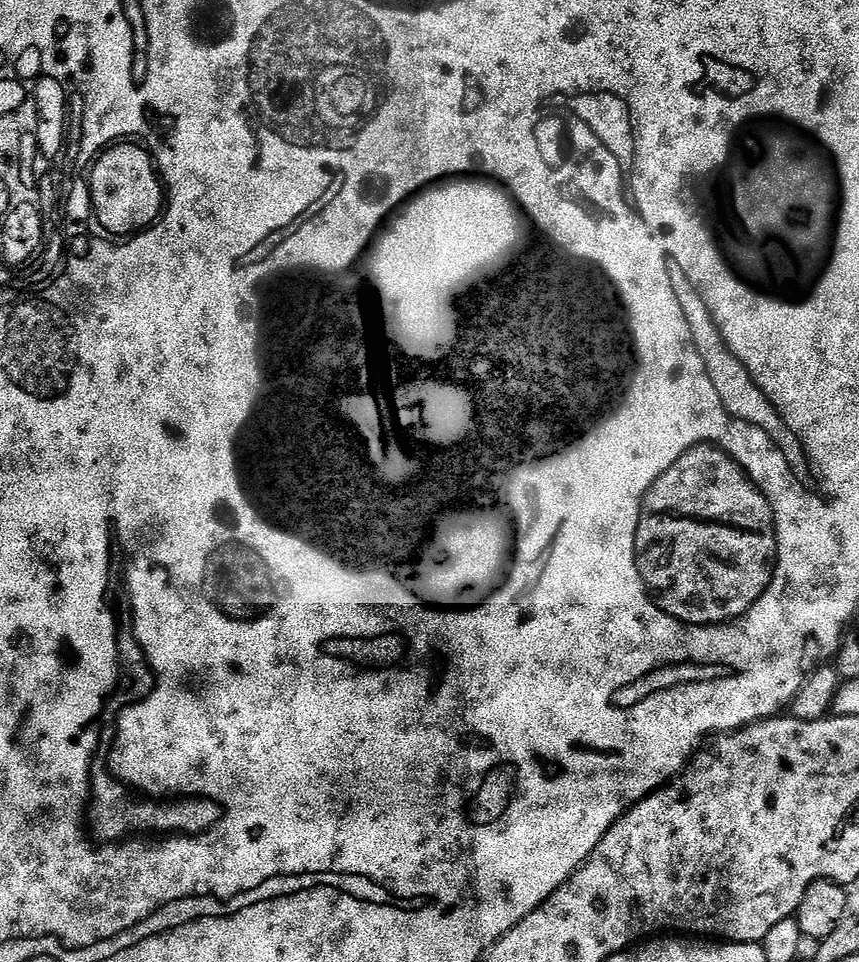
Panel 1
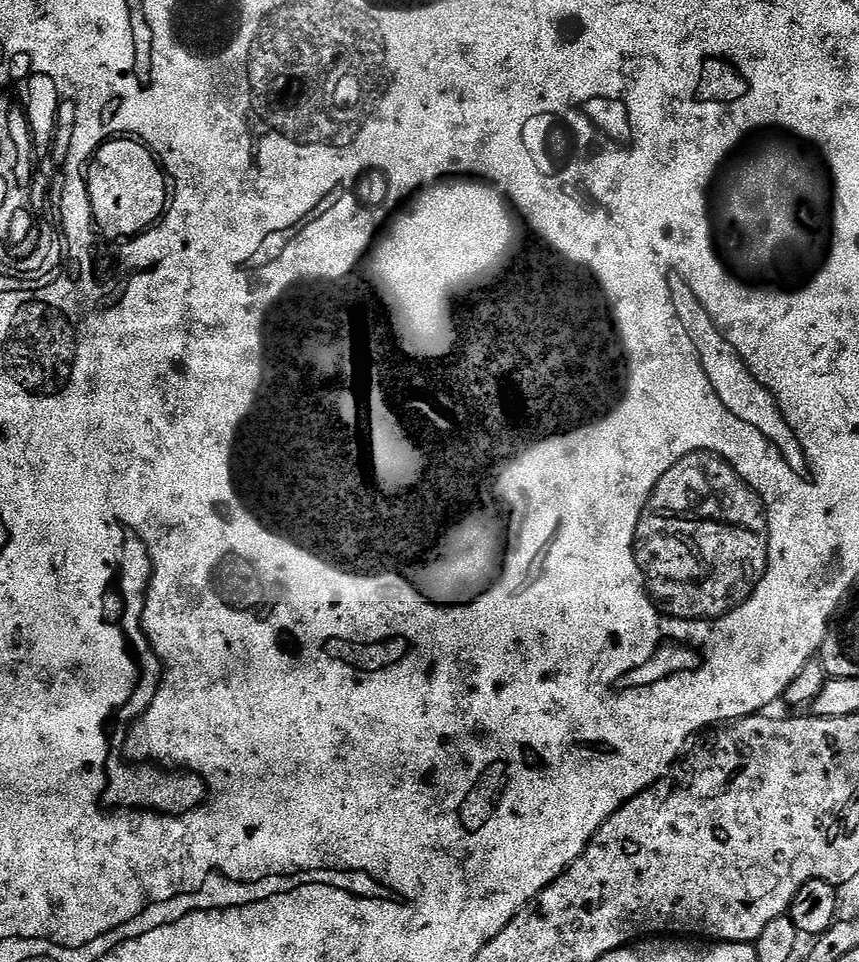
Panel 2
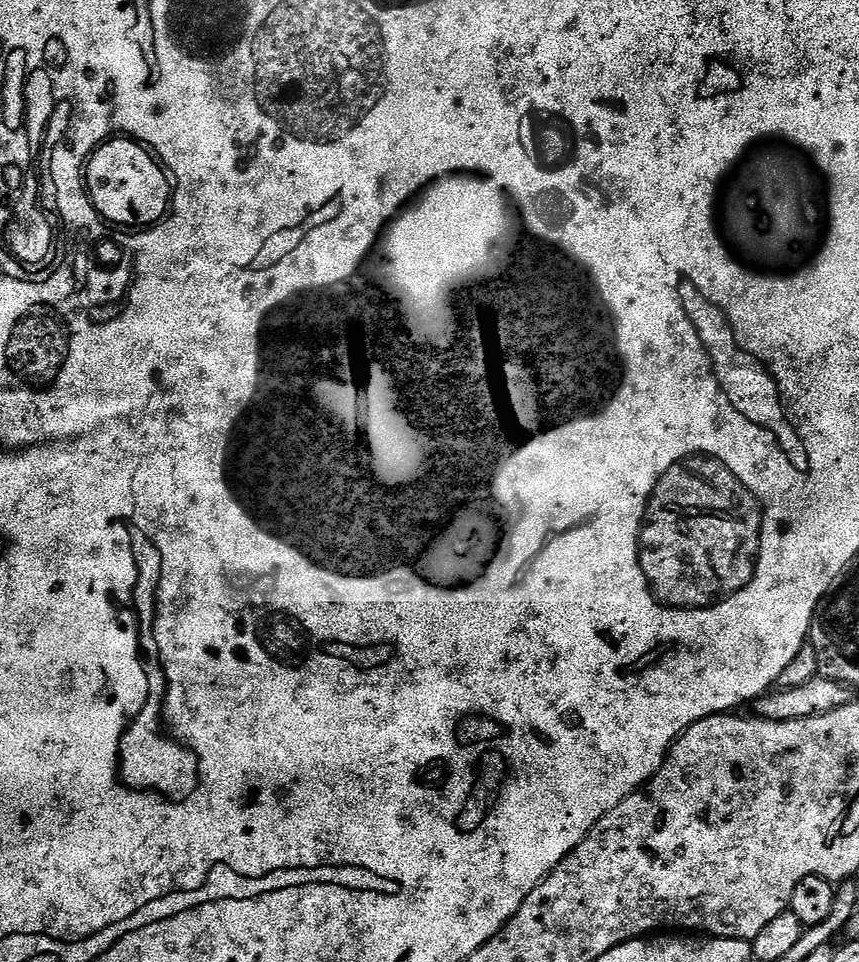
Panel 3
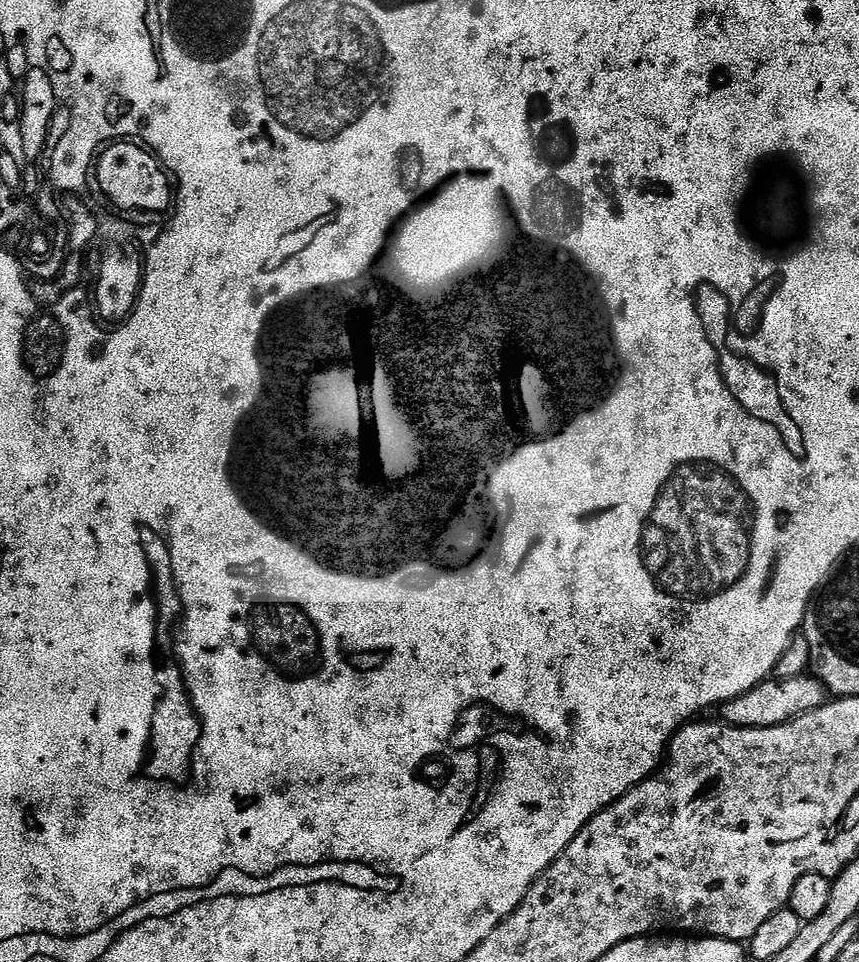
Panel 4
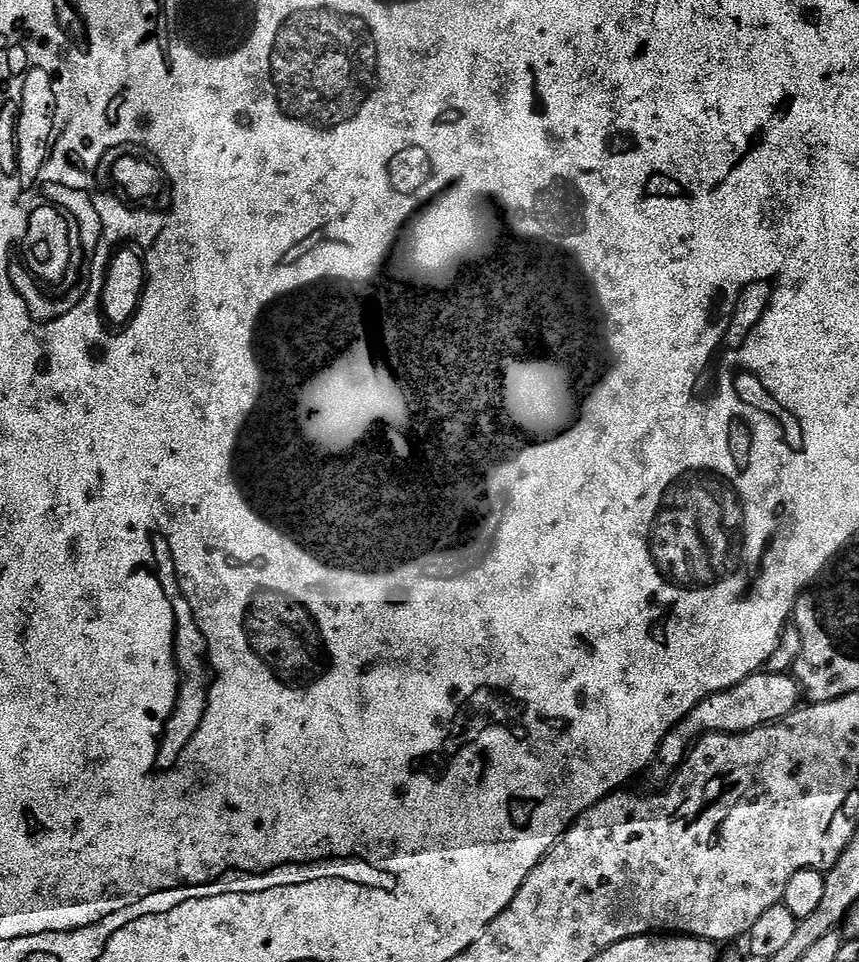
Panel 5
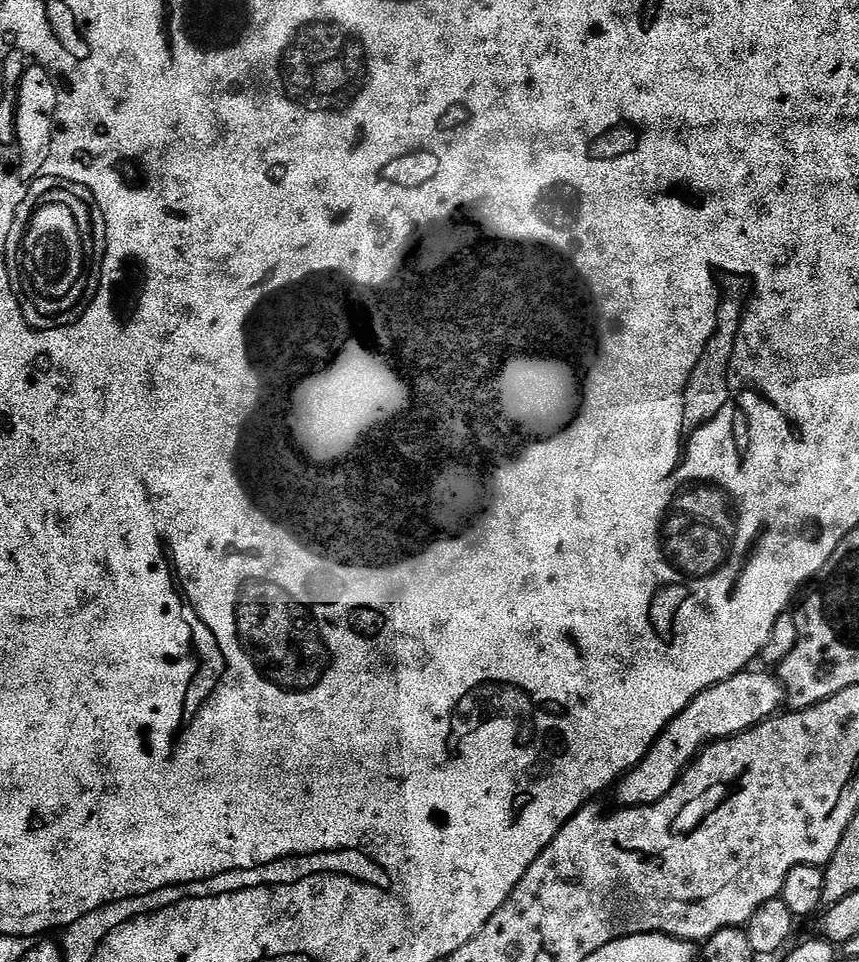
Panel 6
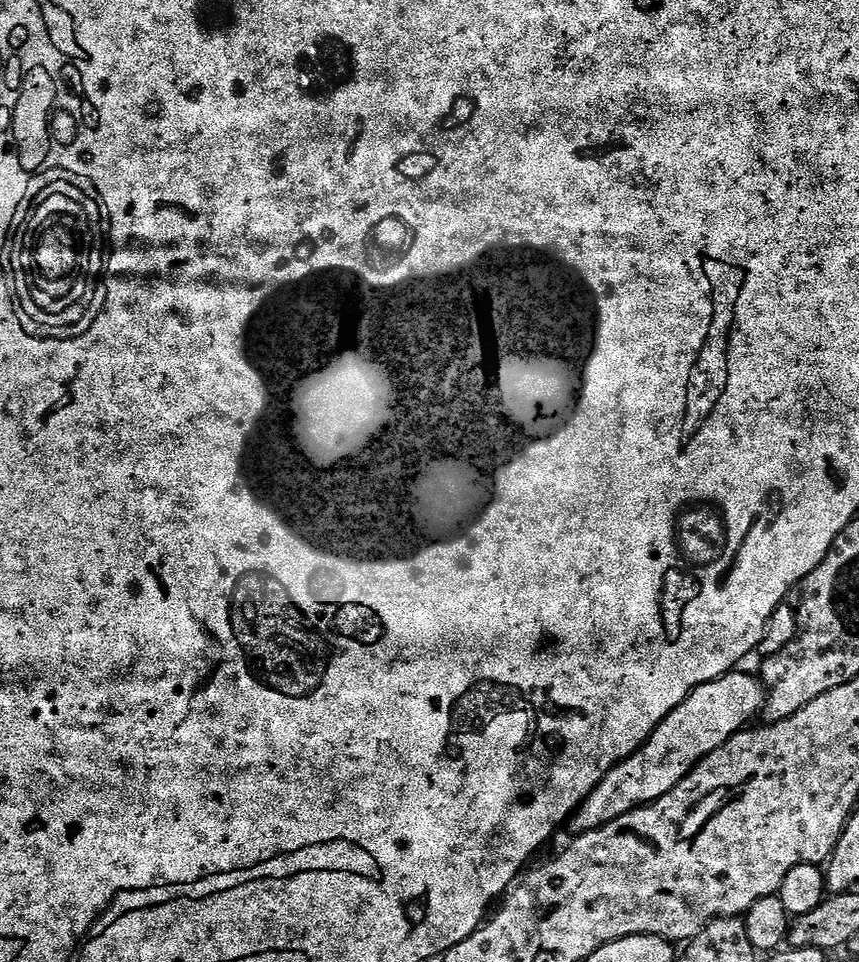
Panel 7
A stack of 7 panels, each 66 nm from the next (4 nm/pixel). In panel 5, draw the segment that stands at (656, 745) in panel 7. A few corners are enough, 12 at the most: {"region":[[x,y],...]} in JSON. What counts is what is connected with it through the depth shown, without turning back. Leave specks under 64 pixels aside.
{"region":[[755,672],[710,694],[656,751],[667,781],[701,736],[778,724],[801,707],[795,675]]}

